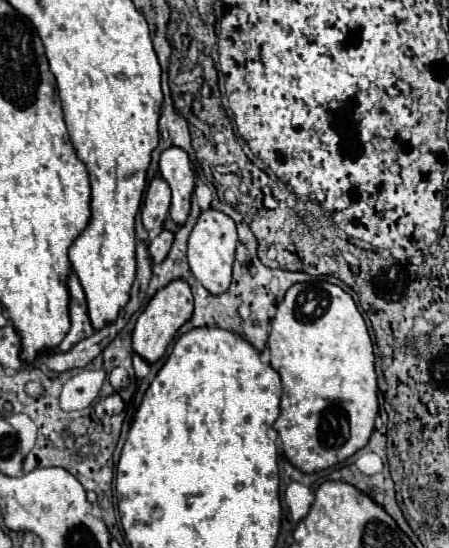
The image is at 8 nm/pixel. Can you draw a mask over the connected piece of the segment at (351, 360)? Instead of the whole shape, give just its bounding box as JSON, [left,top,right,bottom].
[269,281,379,473]

